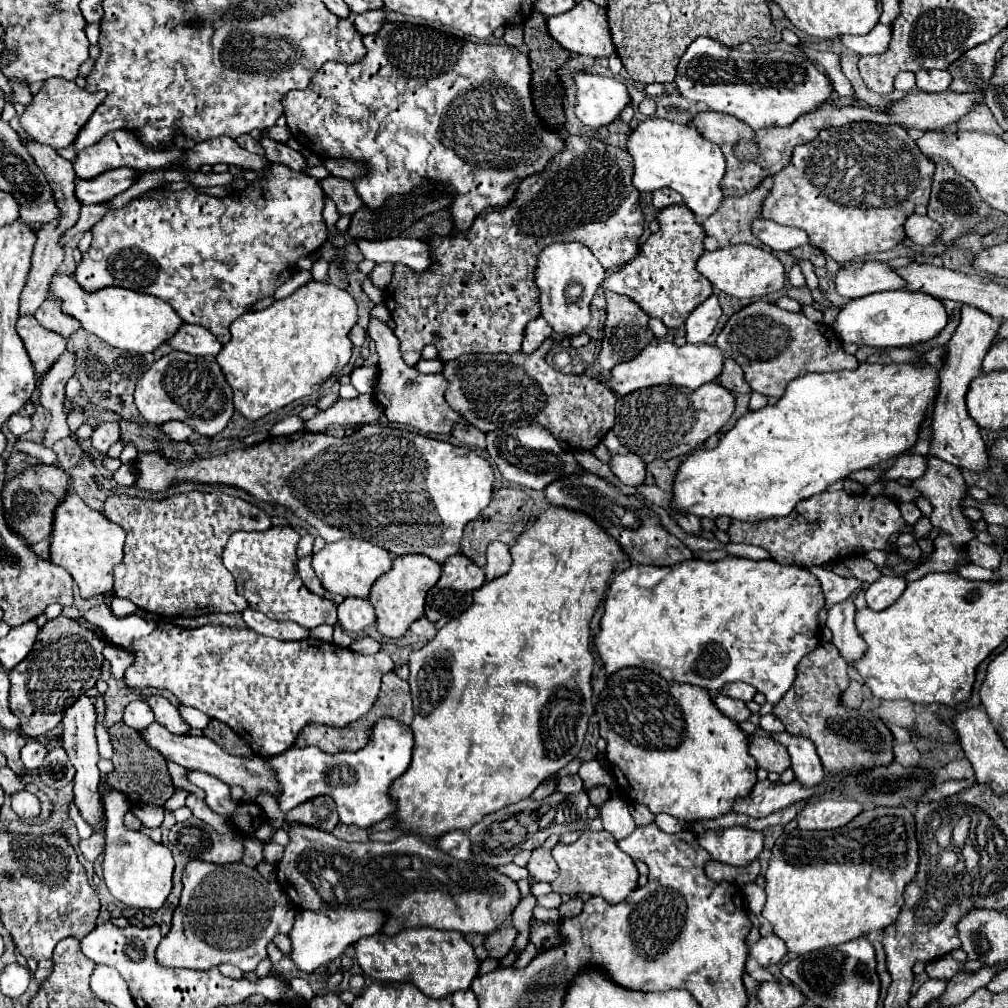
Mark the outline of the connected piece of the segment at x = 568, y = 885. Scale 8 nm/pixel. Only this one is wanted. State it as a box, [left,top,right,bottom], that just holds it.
[552,831,638,905]

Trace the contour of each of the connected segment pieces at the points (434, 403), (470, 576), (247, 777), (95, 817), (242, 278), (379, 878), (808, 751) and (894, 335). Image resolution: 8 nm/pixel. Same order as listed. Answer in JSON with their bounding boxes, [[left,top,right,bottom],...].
[[368,319,468,435],[426,553,486,623],[142,723,278,801],[62,697,106,831],[76,163,326,345],[276,825,520,937],[770,733,824,787],[832,289,948,349]]

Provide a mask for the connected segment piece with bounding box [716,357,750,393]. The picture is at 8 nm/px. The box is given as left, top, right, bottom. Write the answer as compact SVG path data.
M730 357L724 359L724 367L722 367L722 373L720 377L716 379L722 387L726 387L728 391L732 393L750 393L748 385L744 383L742 379L742 369L740 365L736 365L736 361L732 361Z

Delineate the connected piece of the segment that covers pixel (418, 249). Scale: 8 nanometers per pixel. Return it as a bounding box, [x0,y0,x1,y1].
[356,239,432,273]

